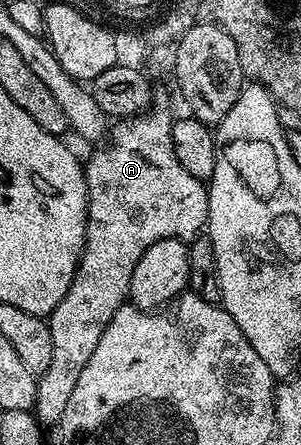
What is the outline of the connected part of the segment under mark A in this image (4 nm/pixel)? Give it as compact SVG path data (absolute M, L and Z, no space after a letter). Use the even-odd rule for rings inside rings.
M156 105L142 115L112 124L109 140L99 147L104 149L99 149L91 158L86 158L87 238L83 244L79 266L73 275L73 283L69 291L65 291L65 299L61 299L61 303L57 303L57 307L49 314L53 359L49 363L49 371L38 378L39 386L35 396L33 412L38 417L39 424L44 427L58 426L61 415L65 415L65 403L69 403L69 395L73 395L73 387L85 363L89 363L89 355L93 355L93 350L97 348L97 342L101 340L105 327L109 327L113 315L117 315L117 311L128 300L131 276L133 267L137 267L137 259L141 259L144 251L161 239L177 237L180 241L191 243L198 233L204 232L209 211L207 185L200 178L189 175L185 167L181 167L173 151L173 116L171 117L165 106L155 107Z

